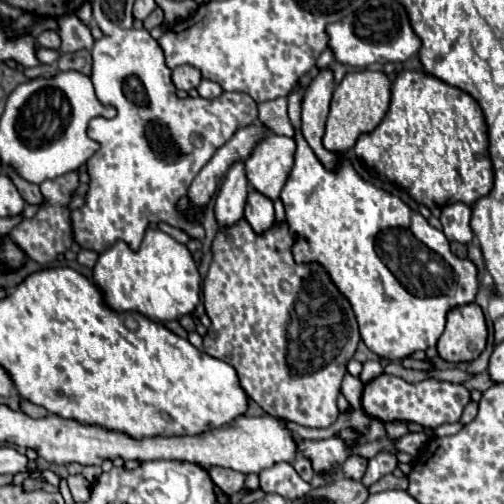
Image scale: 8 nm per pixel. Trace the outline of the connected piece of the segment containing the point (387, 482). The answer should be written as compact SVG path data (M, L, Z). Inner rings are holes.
M386 474L382 480L378 480L376 484L372 484L368 490L372 494L374 492L382 492L382 490L408 490L408 478L406 476L396 478L394 474Z

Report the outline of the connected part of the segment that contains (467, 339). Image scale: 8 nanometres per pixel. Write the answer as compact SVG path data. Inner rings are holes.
M472 302L472 304L464 304L462 308L450 310L446 330L438 340L438 352L448 362L456 362L456 364L458 362L472 362L486 348L486 340L488 340L488 326L486 326L484 312L476 302Z

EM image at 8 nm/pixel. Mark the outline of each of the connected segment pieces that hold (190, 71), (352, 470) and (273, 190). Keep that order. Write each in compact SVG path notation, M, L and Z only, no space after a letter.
M184 64L184 66L178 66L172 70L172 84L178 88L178 90L192 90L192 88L198 88L200 84L200 72L198 68L190 66L190 64Z
M350 456L350 460L346 460L346 464L342 464L342 474L346 478L352 478L352 480L362 480L362 476L366 472L366 466L368 466L366 458Z
M276 134L266 136L266 140L262 140L244 162L250 188L276 200L294 164L294 148L296 144L292 138Z

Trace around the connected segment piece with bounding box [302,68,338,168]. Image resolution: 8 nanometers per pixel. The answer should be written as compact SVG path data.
M320 68L302 98L302 134L308 146L318 156L318 160L326 164L326 168L334 168L338 160L338 154L328 152L322 146L332 92L334 92L334 74L330 68Z

